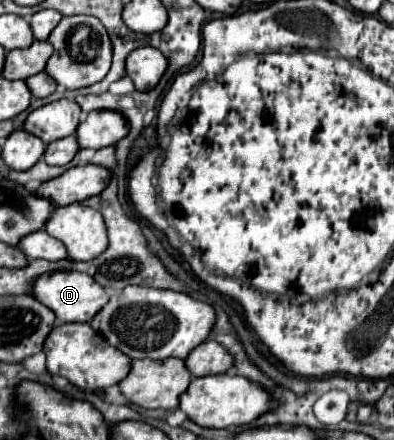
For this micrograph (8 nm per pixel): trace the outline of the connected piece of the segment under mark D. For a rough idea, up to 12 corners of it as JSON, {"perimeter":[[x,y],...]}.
{"perimeter":[[48,272],[30,294],[56,324],[90,322],[108,302],[82,272]]}

